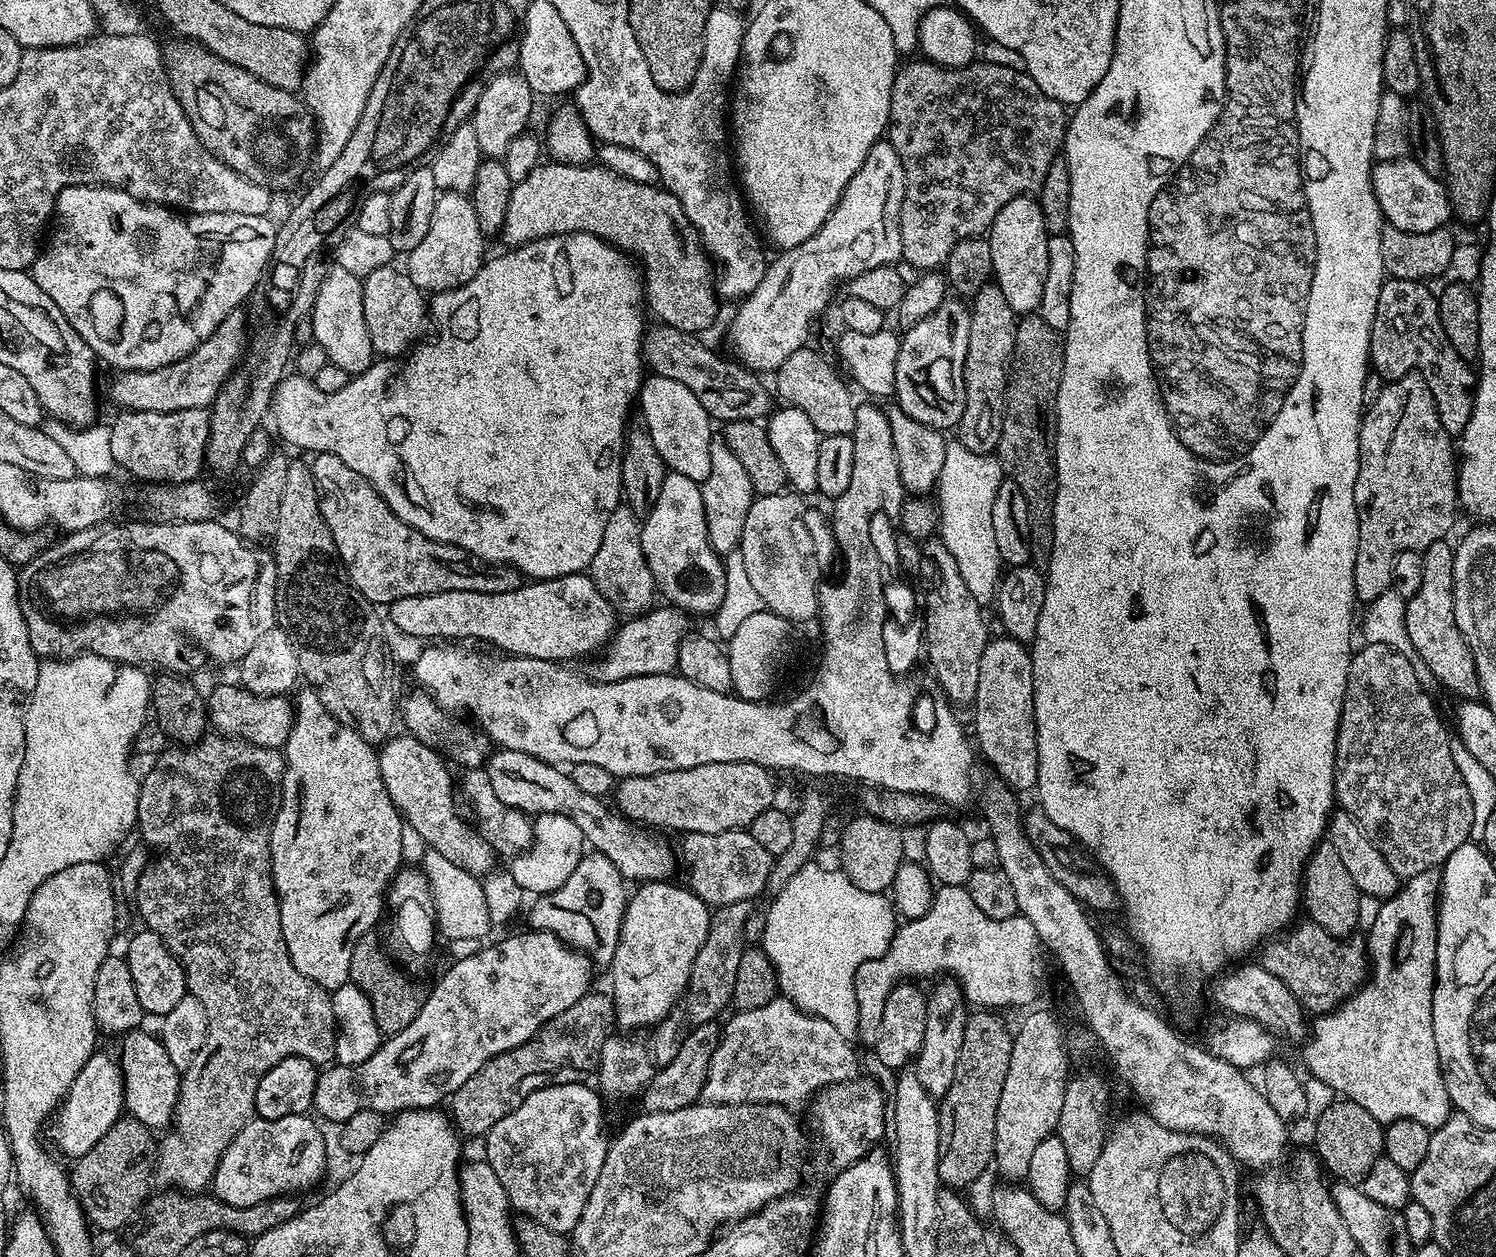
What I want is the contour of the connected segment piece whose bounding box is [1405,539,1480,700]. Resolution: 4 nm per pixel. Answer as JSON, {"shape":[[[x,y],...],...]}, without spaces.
{"shape":[[[1447,539],[1434,542],[1424,549],[1424,565],[1422,566],[1422,586],[1414,598],[1407,600],[1405,606],[1405,630],[1409,635],[1415,655],[1420,656],[1429,666],[1441,689],[1449,688],[1460,700],[1475,700],[1480,696],[1480,683],[1474,666],[1472,651],[1464,636],[1458,630],[1454,618],[1454,598],[1452,597],[1452,571],[1454,570],[1454,548]]]}

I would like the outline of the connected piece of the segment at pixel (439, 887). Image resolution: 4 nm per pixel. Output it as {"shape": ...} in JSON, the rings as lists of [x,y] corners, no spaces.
{"shape":[[[432,849],[424,853],[422,870],[427,876],[431,900],[435,906],[437,929],[443,939],[478,940],[492,930],[484,886],[479,877],[462,870]]]}

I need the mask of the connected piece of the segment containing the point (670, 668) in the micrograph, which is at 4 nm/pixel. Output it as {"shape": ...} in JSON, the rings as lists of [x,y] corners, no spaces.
{"shape":[[[675,606],[653,607],[647,614],[625,619],[599,653],[595,679],[618,682],[631,676],[657,676],[677,671],[679,644],[689,635],[689,617]]]}

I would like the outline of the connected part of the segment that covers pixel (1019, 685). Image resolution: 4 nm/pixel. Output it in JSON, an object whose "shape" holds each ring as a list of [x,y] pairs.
{"shape":[[[1004,635],[996,639],[989,639],[988,644],[982,650],[982,662],[978,662],[978,690],[976,691],[976,699],[974,701],[974,709],[976,708],[976,740],[978,752],[988,759],[988,764],[1001,776],[1003,783],[1007,787],[1015,790],[1017,793],[1023,794],[1024,791],[1035,789],[1036,779],[1038,778],[1038,742],[1036,741],[1036,719],[1034,718],[1034,674],[1032,673],[1032,654],[1025,645],[1020,644],[1017,640],[1013,640],[1011,636]]]}

